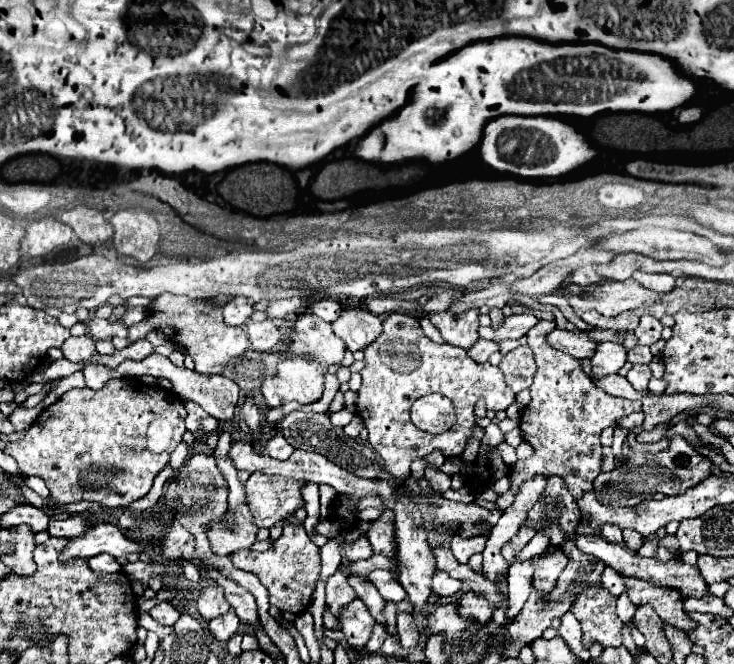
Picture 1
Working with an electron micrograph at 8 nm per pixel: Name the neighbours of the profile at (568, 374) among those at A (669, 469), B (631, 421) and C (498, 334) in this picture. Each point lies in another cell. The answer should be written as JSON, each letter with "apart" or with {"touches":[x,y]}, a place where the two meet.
{"A":{"touches":[594,480]},"B":{"touches":[626,415]},"C":{"touches":[531,327]}}

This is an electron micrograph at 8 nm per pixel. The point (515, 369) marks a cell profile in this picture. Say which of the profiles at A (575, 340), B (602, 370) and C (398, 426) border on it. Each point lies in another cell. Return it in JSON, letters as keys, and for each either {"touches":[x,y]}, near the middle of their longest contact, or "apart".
{"A":"apart","B":"apart","C":{"touches":[505,381]}}

